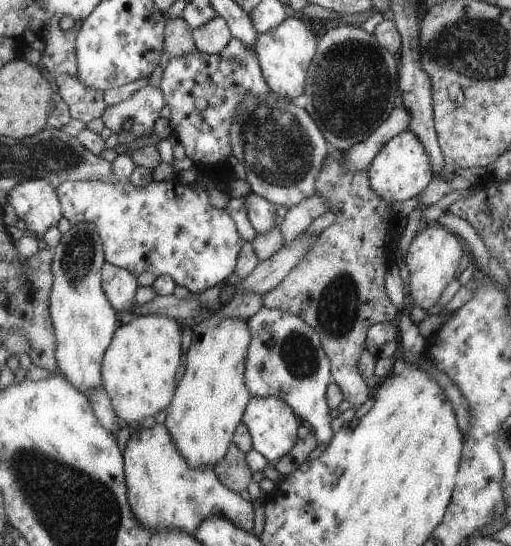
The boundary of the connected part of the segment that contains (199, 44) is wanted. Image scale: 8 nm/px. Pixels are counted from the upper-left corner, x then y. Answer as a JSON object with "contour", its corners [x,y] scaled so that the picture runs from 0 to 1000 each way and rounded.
{"contour":[[[432,29],[374,55],[380,90],[403,99],[423,99],[450,71],[450,57]]]}

